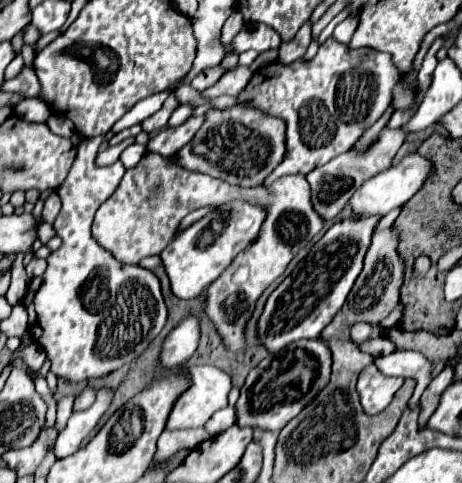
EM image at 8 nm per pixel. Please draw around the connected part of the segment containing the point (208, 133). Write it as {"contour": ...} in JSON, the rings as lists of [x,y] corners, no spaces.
{"contour":[[[236,106],[226,110],[212,108],[206,112],[206,122],[196,132],[196,136],[170,158],[186,170],[204,172],[212,178],[220,178],[234,186],[242,188],[262,186],[266,176],[282,162],[282,154],[286,150],[284,130],[286,130],[284,120],[260,112],[258,108],[250,106]]]}

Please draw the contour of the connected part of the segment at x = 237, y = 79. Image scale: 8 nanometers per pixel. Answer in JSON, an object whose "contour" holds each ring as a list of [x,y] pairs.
{"contour":[[[238,66],[234,71],[224,74],[214,86],[202,92],[202,96],[209,98],[215,98],[226,94],[237,96],[246,87],[252,76],[253,72],[250,72],[249,66]]]}

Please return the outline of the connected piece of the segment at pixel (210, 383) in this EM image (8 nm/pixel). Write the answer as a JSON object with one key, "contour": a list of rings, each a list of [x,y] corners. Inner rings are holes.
{"contour":[[[216,366],[190,368],[192,388],[180,396],[176,408],[168,418],[166,428],[202,428],[216,410],[228,406],[228,392],[232,388],[230,376]]]}

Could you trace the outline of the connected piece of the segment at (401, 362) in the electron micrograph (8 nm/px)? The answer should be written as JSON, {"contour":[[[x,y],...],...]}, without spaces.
{"contour":[[[398,350],[394,354],[388,356],[380,356],[374,360],[374,364],[388,376],[402,376],[402,378],[412,378],[416,380],[416,392],[410,400],[410,404],[416,404],[422,396],[422,392],[428,388],[428,384],[432,382],[432,370],[434,364],[430,360],[426,360],[420,352],[406,352],[406,350]]]}

